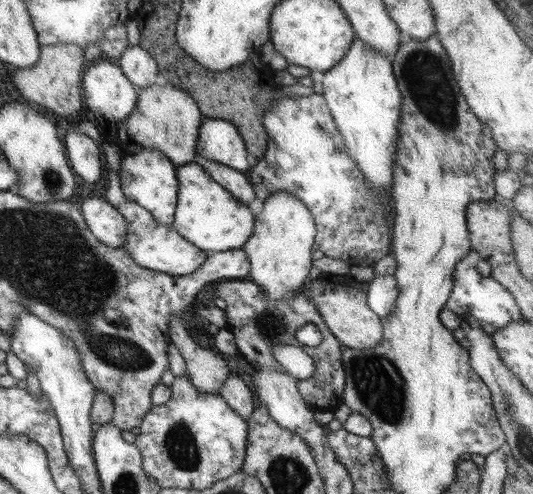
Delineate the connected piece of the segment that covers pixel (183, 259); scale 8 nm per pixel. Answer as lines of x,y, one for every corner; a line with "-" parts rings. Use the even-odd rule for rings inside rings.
106,171
110,180
109,189
107,192
108,203
111,203
117,210
126,218
126,240
124,240
124,251
130,257
134,258
136,263
142,267
167,273
168,275
190,275
197,269
202,267
202,264
212,256
212,252
202,251
189,243
182,237
172,225
160,225
152,214
143,207
140,207
135,201
130,201
122,193
120,188
119,175

